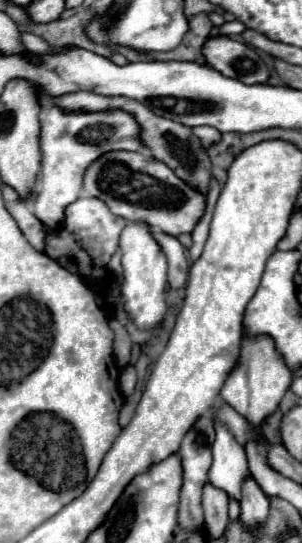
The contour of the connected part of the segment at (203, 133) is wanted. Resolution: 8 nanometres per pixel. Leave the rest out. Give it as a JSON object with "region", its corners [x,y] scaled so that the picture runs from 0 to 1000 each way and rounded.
{"region":[[[646,232],[646,236],[632,236],[632,243],[666,258],[666,265],[679,273],[699,273],[705,265],[719,265],[732,258],[732,243],[699,232]]]}

